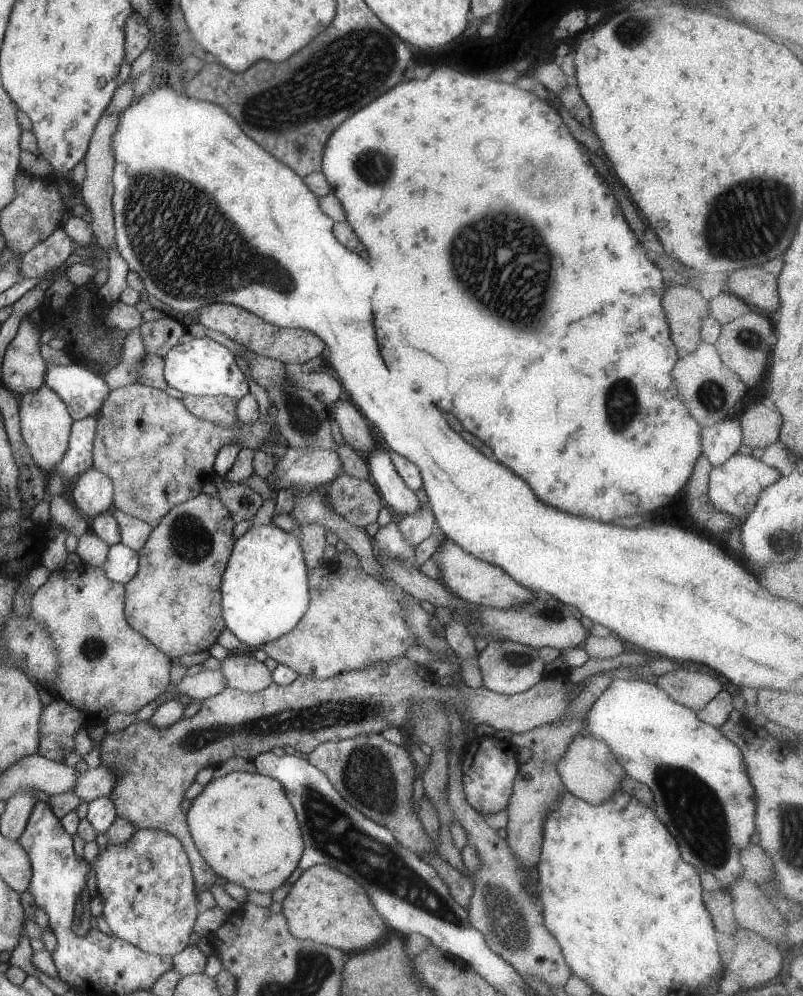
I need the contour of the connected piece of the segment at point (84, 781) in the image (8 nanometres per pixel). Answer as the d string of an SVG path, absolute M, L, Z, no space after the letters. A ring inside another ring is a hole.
M100 762L97 768L88 768L84 772L76 771L73 791L82 801L92 801L97 797L110 794L115 784L114 768Z

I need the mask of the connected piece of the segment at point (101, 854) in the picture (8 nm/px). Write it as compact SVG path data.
M136 829L127 842L99 848L94 859L95 894L100 896L102 916L111 933L152 955L172 957L181 952L187 946L187 938L201 908L196 900L190 862L179 840L159 829Z

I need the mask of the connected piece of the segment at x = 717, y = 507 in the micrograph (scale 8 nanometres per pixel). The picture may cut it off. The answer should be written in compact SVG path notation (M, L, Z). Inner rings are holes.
M733 453L722 465L712 466L708 474L707 502L715 511L727 512L736 521L747 516L756 505L759 493L781 476L778 470L751 455Z

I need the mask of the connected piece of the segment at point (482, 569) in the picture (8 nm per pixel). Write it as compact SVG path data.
M443 539L438 549L430 556L440 570L439 581L456 597L471 605L491 608L519 606L533 599L531 591L517 584L504 570L487 561L475 558L459 545Z

